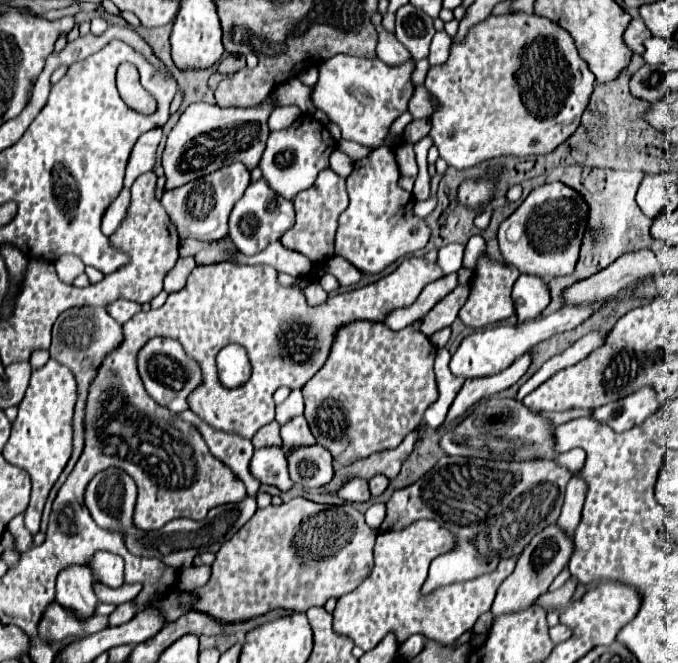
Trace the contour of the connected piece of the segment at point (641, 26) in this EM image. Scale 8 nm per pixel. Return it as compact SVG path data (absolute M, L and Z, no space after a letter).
M631 20L625 34L623 36L629 36L629 40L625 40L625 44L629 48L633 48L635 54L643 54L643 40L647 40L651 36L649 28L645 28L645 22L643 20Z

